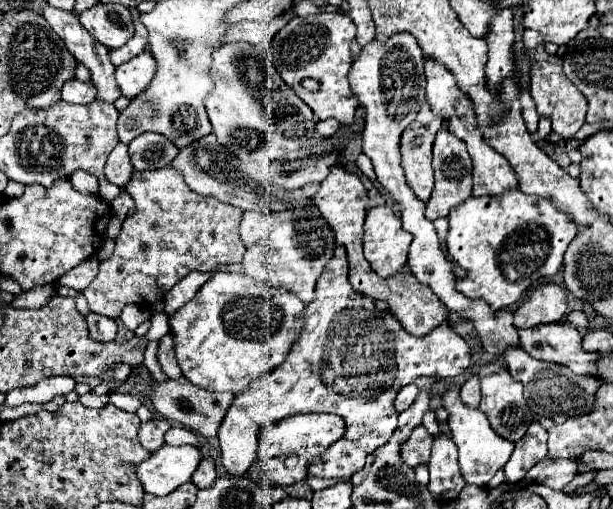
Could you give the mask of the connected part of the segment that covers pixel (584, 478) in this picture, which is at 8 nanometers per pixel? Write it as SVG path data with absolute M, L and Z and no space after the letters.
M591 470L586 473L579 473L579 475L577 475L577 477L575 477L575 479L573 479L573 481L571 481L571 483L569 483L565 489L563 489L563 493L571 493L571 491L575 491L579 485L589 484L595 477L596 473L597 470Z

